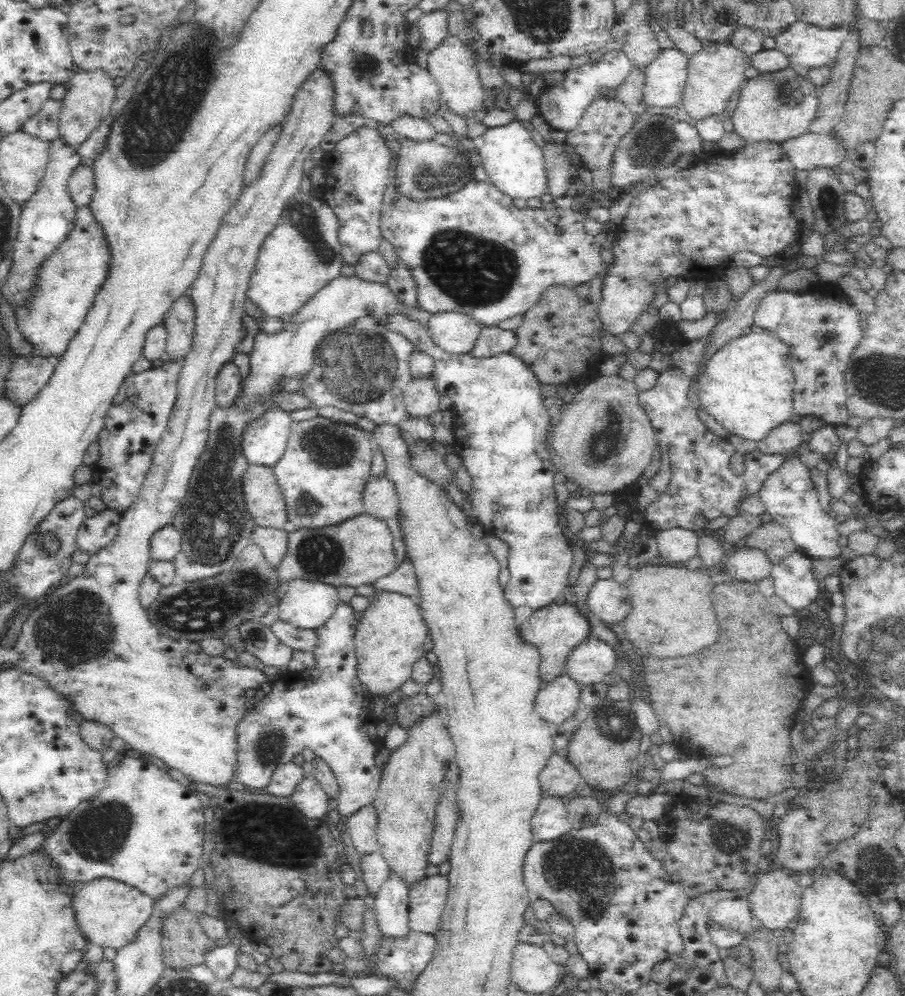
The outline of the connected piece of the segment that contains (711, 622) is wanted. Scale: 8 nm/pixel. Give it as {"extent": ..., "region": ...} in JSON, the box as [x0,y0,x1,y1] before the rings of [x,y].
{"extent":[622,564,718,658],"region":[[[677,564],[643,565],[632,571],[625,586],[632,596],[632,610],[622,625],[638,654],[654,654],[658,658],[688,656],[716,642],[718,624],[710,600],[715,586],[702,569],[691,570]]]}

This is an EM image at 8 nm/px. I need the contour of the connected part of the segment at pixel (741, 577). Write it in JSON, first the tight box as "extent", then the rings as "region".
{"extent":[723,546,773,584],"region":[[[748,546],[726,556],[723,566],[729,580],[756,584],[771,577],[773,570],[764,552]]]}

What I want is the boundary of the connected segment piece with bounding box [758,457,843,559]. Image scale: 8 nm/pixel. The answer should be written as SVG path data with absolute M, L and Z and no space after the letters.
M798 457L788 459L776 472L772 472L758 495L766 507L765 512L790 531L794 544L806 557L811 559L841 557L843 549L838 544L837 522L822 508L809 469Z

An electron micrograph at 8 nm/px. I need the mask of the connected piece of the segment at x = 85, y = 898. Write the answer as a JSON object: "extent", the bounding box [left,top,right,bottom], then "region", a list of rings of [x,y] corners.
{"extent":[73,878,153,949],"region":[[[96,878],[78,885],[73,907],[79,929],[92,943],[103,948],[119,949],[130,944],[152,912],[153,898],[115,878]]]}

